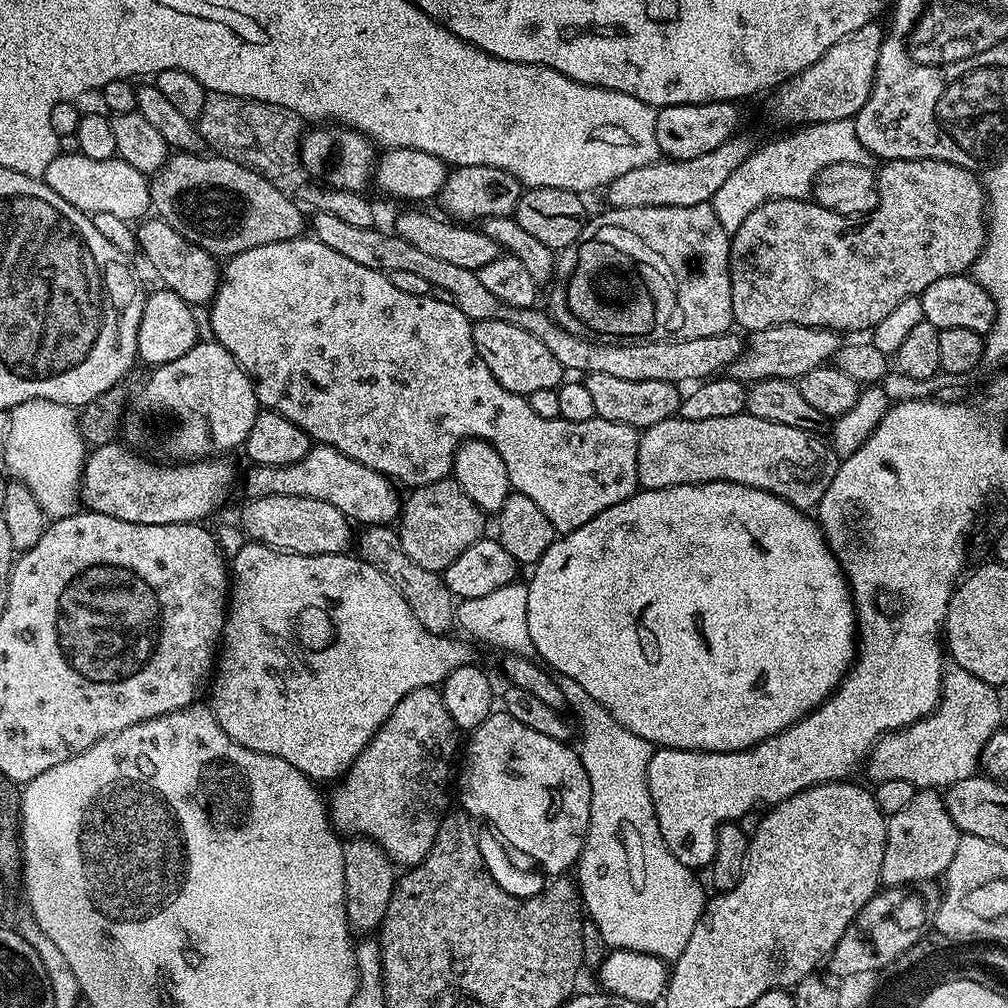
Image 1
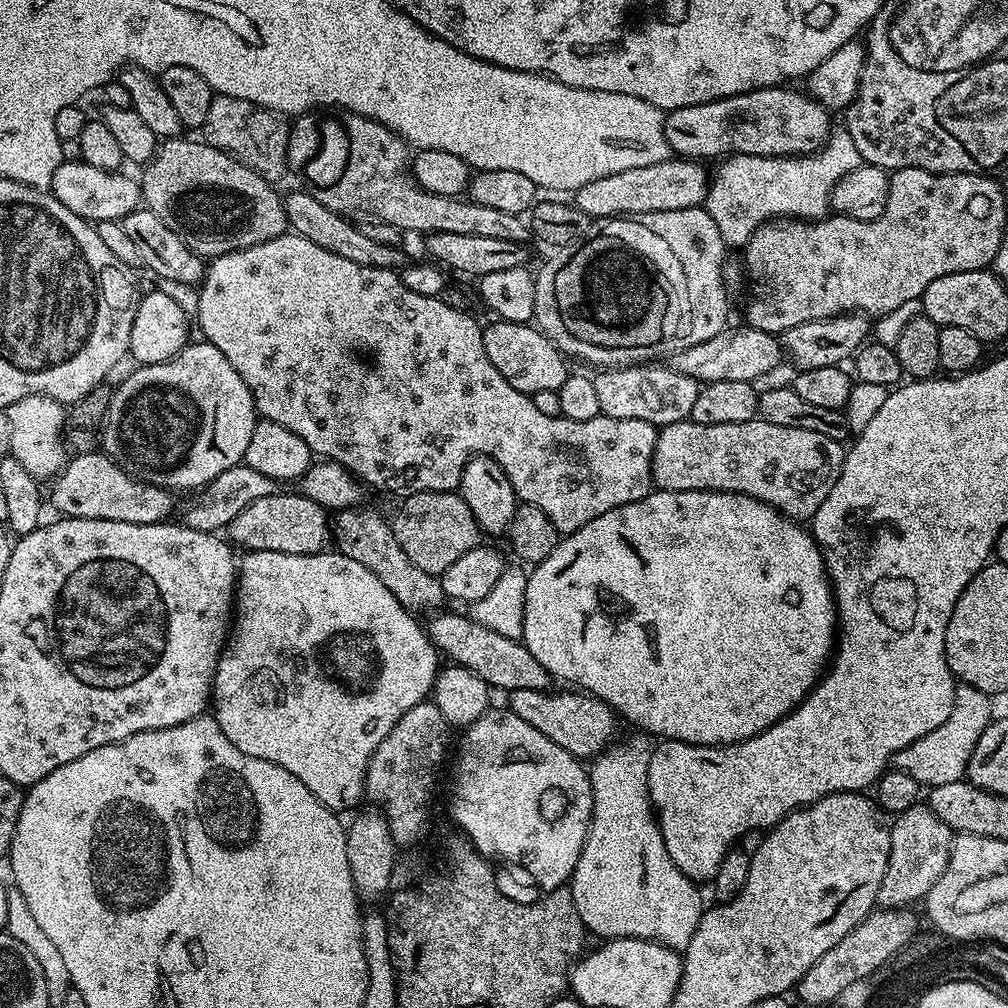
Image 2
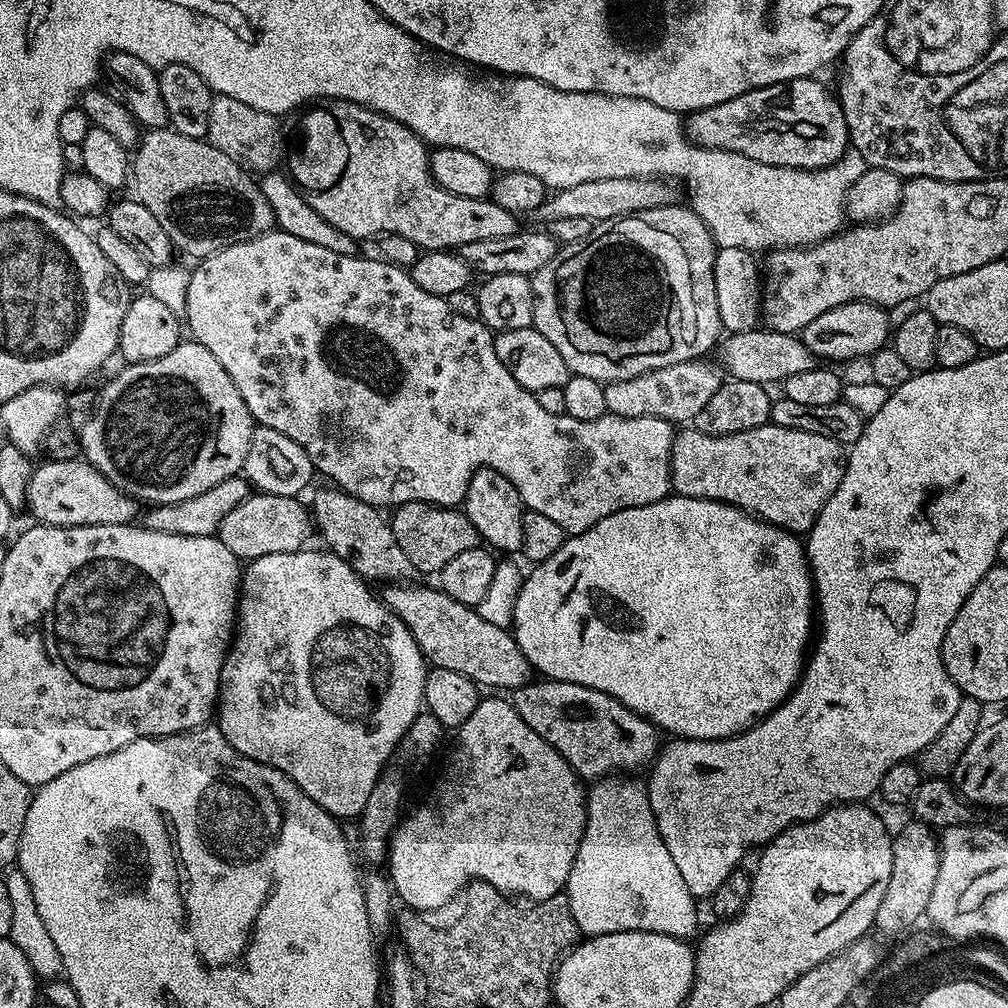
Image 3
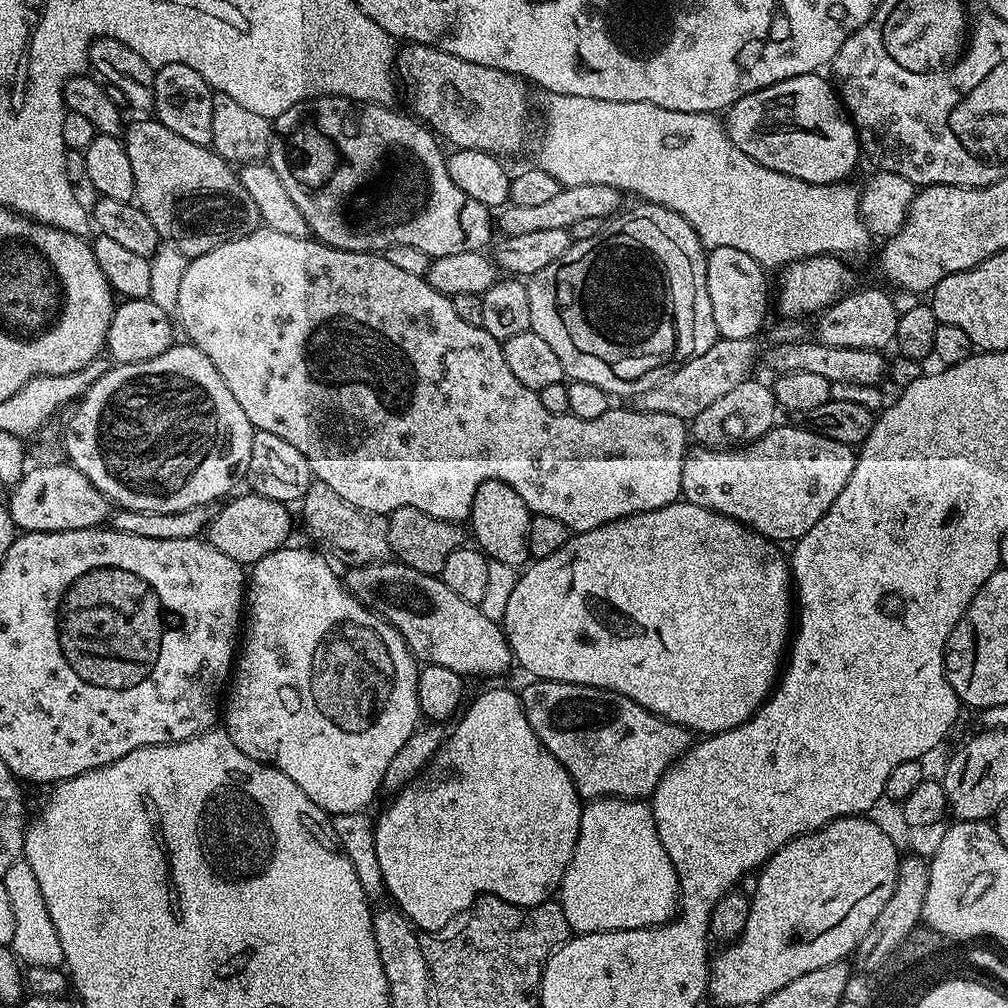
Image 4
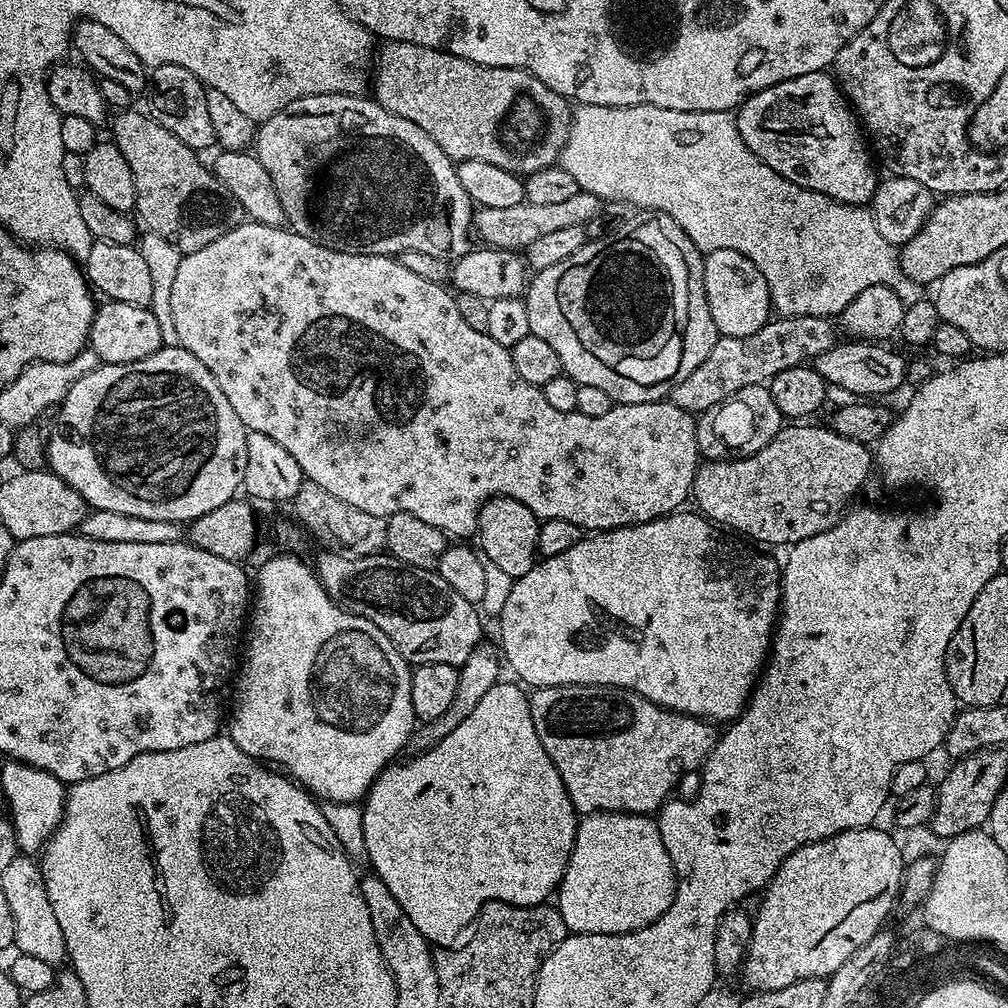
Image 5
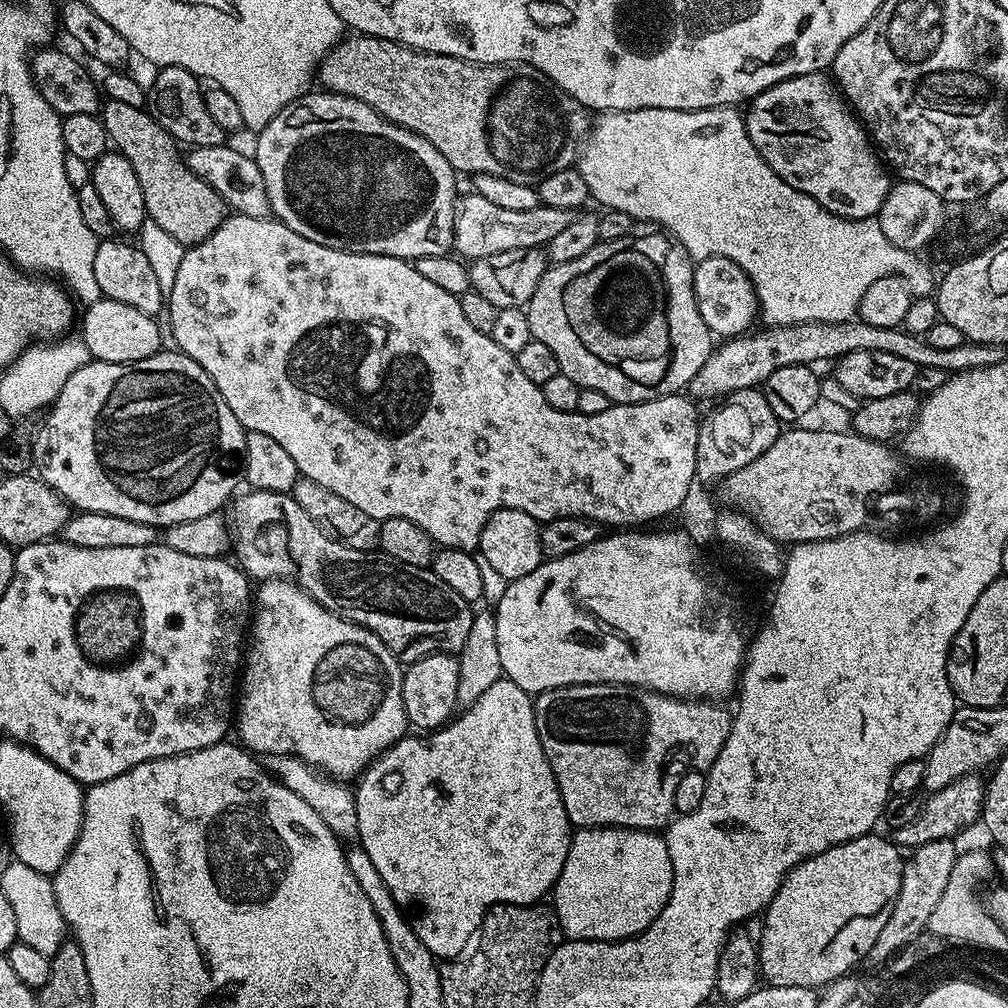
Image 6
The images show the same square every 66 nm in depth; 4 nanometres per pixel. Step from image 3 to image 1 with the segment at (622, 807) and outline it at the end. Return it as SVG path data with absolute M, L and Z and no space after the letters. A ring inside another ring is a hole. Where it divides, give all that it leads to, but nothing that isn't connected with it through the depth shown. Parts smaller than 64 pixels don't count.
M555 677L565 695L571 715L580 719L580 761L590 778L590 822L584 839L584 849L578 861L578 887L583 911L587 919L600 931L609 949L625 948L642 954L654 954L665 962L674 962L686 950L694 926L702 919L706 907L706 895L693 869L688 868L666 846L658 818L648 789L648 763L654 745L646 738L638 738L626 726L622 726L604 709L574 678Z

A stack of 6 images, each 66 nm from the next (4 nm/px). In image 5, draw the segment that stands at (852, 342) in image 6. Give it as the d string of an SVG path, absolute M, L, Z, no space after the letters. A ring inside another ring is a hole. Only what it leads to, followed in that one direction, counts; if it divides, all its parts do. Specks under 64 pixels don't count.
M780 316L769 319L758 334L746 338L720 336L714 350L706 354L706 362L702 362L694 374L682 378L682 382L671 385L671 403L693 414L710 410L710 406L722 402L722 398L738 394L742 386L767 385L782 370L815 361L818 354L837 344L836 332L837 325L827 316Z

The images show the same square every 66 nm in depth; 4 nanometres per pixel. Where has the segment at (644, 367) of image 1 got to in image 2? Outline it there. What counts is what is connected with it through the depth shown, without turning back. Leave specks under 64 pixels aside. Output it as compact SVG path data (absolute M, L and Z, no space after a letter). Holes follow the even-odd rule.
M303 191L292 192L289 196L283 197L288 227L295 235L306 238L306 242L314 242L314 246L322 246L322 250L330 250L330 254L339 254L350 262L358 262L358 266L396 270L405 263L403 247L386 246L386 242L370 238L370 234L366 234L359 223L351 224L351 219L322 206L322 202L318 202L318 198L314 198L311 191ZM726 326L721 332L714 334L714 338L706 338L706 342L698 342L698 346L690 346L675 353L671 357L670 366L678 370L678 374L686 374L704 384L756 382L759 381L759 376L764 376L779 366L780 356L782 360L782 344L773 333L747 326L732 327Z

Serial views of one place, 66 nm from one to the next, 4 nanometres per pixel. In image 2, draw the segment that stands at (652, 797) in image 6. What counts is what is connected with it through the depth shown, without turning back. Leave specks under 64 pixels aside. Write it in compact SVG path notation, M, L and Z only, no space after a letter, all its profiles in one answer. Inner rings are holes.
M514 690L507 693L506 704L514 714L518 714L518 718L530 722L530 726L534 726L534 730L546 734L546 738L550 738L550 742L558 742L558 746L562 746L562 750L570 750L570 754L574 754L578 758L585 758L584 756L595 758L617 739L618 717L610 705L602 702L596 696L589 696L579 690L554 691Z

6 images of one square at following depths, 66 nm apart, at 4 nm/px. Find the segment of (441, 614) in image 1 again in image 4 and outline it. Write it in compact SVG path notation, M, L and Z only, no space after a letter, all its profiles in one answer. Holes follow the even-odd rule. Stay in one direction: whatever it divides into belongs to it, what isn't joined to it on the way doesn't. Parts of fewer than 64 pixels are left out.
M313 479L303 500L299 501L298 508L304 515L305 526L321 544L319 547L329 548L324 550L333 557L336 555L338 559L345 560L345 565L363 566L389 559L387 519L375 512L364 512L360 508L350 506L342 498L338 498L338 494L334 494L334 490L330 490L330 486L326 486L321 480Z

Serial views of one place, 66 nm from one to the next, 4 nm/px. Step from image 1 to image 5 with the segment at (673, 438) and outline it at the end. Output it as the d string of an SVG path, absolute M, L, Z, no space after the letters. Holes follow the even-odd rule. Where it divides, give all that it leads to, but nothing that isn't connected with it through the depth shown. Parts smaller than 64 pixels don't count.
M792 422L781 427L779 434L766 442L762 450L743 456L741 460L709 460L701 463L690 493L691 499L696 499L695 507L700 515L721 529L733 528L752 540L783 546L797 544L802 542L802 538L822 534L822 530L835 526L855 501L852 499L856 491L867 482L871 472L873 475L874 456L869 445L842 438L842 434L833 432L831 427L819 428L812 423L816 422Z

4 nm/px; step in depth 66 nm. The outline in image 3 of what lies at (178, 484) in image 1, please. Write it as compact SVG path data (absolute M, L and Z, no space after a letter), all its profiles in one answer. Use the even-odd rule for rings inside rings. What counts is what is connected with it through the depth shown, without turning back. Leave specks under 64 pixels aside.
M83 458L75 460L48 460L44 465L33 467L28 483L27 511L32 511L32 520L50 526L118 526L130 524L137 519L138 501L118 490L92 464Z

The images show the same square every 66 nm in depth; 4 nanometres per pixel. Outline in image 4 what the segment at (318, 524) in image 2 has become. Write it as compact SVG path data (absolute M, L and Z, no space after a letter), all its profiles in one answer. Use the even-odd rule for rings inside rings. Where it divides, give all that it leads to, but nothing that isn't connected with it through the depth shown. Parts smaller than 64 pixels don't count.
M255 494L247 495L233 495L227 502L221 503L220 512L218 508L206 529L206 539L214 546L214 550L222 550L226 558L234 558L234 562L241 566L257 564L266 558L266 554L285 547L289 543L288 535L292 532L289 505Z

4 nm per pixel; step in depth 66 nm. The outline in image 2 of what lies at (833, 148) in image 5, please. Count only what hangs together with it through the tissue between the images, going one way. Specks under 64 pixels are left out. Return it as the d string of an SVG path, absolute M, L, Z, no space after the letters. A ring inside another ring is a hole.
M792 86L756 88L737 96L702 102L694 106L671 109L664 118L664 133L669 149L677 157L709 162L715 156L806 156L816 151L833 131L829 109L824 108L807 91L795 92Z

